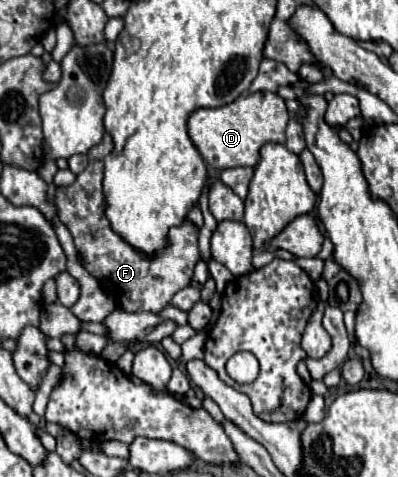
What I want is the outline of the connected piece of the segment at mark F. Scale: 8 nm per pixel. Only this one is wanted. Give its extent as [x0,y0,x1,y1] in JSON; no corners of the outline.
[56,133,200,313]

